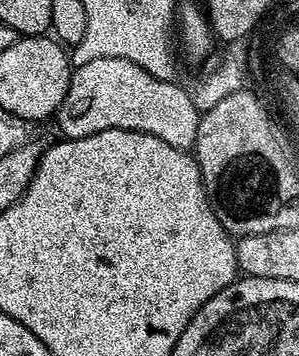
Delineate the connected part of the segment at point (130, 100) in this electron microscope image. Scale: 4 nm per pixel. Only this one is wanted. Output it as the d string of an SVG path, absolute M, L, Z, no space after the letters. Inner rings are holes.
M93 58L93 62L72 67L69 90L55 111L53 123L59 127L58 135L69 140L89 138L89 134L101 134L101 130L137 130L153 134L153 138L161 138L161 142L169 142L171 146L186 151L195 145L201 112L188 89L186 92L178 84L175 80L153 78L149 70L141 70L141 66L129 62L129 58Z

